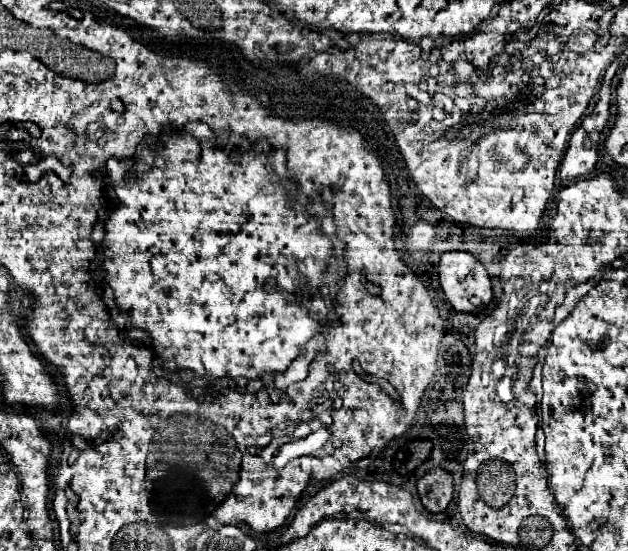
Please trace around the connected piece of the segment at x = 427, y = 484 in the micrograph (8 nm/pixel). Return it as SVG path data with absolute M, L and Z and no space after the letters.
M432 469L418 481L418 495L430 513L446 511L452 501L452 475L444 469Z

